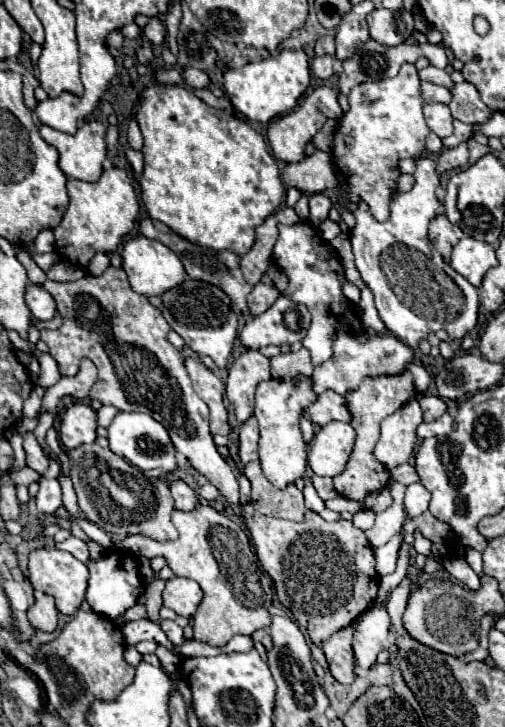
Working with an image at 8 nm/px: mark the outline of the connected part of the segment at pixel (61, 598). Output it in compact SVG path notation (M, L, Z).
M40 548L40 550L32 550L30 558L28 558L28 572L30 572L30 582L36 590L42 590L44 594L54 596L56 600L56 608L66 614L66 616L74 616L80 608L80 604L84 602L84 594L86 594L86 586L88 586L88 568L84 562L76 560L72 554L56 550L56 548Z

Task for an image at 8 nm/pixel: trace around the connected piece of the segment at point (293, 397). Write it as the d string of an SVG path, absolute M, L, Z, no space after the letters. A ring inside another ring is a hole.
M302 378L302 382L296 386L294 382L282 382L282 380L268 380L260 382L255 394L254 416L260 424L260 464L264 476L280 490L284 490L288 484L296 482L304 476L306 470L306 442L302 438L302 432L298 428L298 418L302 410L316 400L316 394L312 390L310 378Z

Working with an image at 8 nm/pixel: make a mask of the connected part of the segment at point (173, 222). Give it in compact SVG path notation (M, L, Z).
M150 86L144 88L140 96L142 98L132 108L132 116L144 136L144 172L140 188L150 218L168 224L168 228L192 244L216 252L230 250L236 256L244 256L256 242L256 228L276 212L286 196L286 188L280 180L276 160L266 148L266 140L246 120L236 118L232 112L206 106L192 90L182 86Z

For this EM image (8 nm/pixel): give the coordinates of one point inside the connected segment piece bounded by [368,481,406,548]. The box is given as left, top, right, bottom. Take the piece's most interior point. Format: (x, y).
(389, 522)

